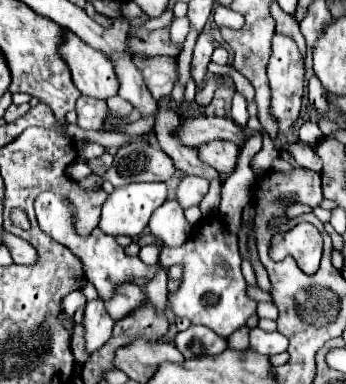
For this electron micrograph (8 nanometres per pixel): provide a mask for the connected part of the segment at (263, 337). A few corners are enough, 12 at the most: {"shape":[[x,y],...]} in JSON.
{"shape":[[250,332],[250,348],[266,356],[286,352],[280,332]]}

